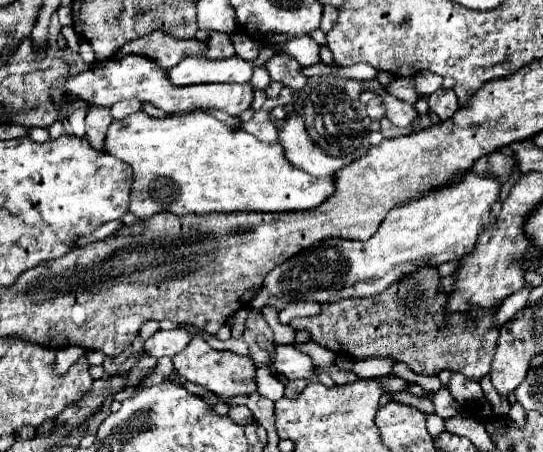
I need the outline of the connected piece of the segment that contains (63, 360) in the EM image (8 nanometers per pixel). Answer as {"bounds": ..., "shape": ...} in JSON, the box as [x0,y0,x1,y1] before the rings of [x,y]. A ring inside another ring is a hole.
{"bounds":[56,346,82,374],"shape":[[[76,346],[56,350],[56,372],[60,372],[60,374],[68,372],[68,368],[70,368],[80,356],[82,356],[82,350],[76,348]]]}

